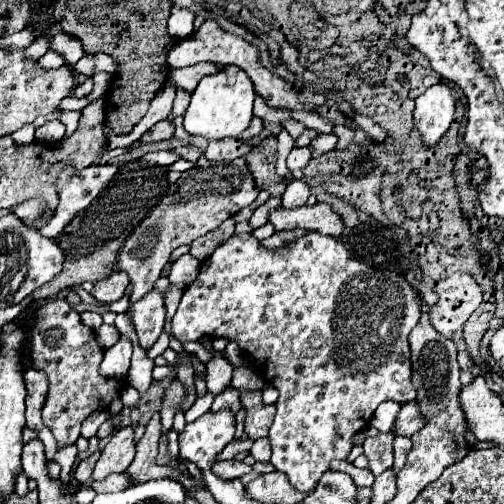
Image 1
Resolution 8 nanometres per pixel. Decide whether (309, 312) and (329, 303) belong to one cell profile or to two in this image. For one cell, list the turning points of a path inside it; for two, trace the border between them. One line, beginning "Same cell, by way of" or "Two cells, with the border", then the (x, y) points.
Same cell, by way of (319, 307)

